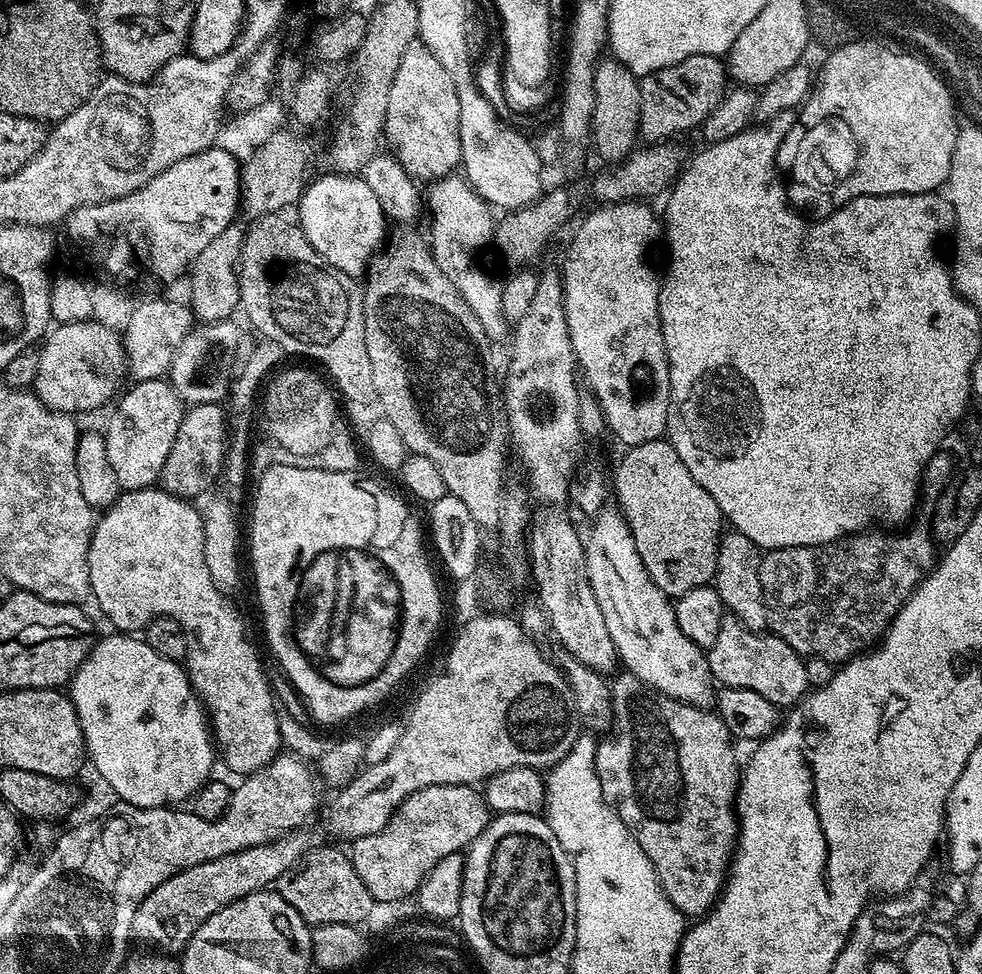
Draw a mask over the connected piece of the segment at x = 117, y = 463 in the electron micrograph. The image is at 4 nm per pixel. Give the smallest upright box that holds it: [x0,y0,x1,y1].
[103,379,186,492]

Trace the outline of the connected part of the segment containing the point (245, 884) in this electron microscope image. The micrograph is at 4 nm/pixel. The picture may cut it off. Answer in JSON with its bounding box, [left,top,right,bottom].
[133,830,313,954]

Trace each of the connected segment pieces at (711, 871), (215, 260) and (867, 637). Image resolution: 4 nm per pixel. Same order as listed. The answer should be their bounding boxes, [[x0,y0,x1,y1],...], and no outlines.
[[596,671,741,918],[188,222,245,323],[760,527,938,666]]

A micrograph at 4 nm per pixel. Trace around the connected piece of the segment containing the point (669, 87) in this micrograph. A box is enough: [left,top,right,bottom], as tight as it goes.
[640,54,729,142]

